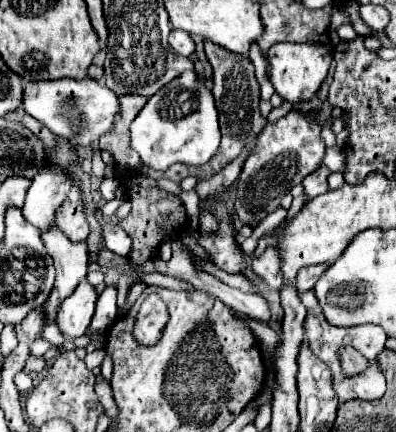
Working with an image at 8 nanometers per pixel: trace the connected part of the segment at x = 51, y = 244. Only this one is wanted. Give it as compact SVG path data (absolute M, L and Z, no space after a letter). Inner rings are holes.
M61 229L43 233L43 243L49 255L53 257L57 271L55 287L49 299L43 303L43 317L45 321L53 323L59 303L63 303L63 299L71 295L71 291L75 291L79 281L89 271L89 249L87 243L73 243L71 239L67 239Z

